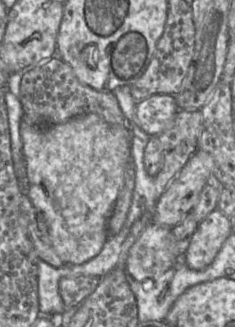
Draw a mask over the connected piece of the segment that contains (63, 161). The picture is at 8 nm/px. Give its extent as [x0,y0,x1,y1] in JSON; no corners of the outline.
[20,113,132,264]

